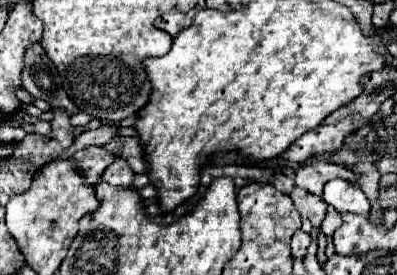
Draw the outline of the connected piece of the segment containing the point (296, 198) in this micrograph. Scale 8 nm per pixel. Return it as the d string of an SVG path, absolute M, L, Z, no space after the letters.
M295 187L289 193L289 197L293 199L293 203L295 203L297 211L301 213L301 217L307 217L313 225L321 225L321 221L325 217L325 209L327 209L325 201L317 199L315 195L311 195L311 193L307 193L307 191L299 189L299 187Z

